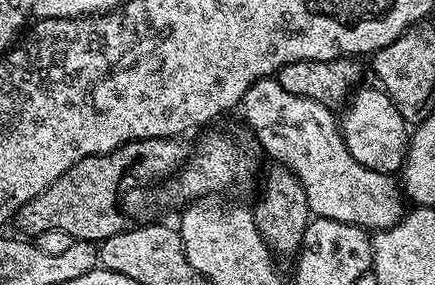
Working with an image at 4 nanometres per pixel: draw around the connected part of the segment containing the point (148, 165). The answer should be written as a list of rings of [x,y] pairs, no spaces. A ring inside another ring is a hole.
[[[178,138],[133,140],[111,152],[76,162],[68,171],[60,174],[60,178],[56,178],[48,190],[36,194],[36,198],[20,206],[16,217],[19,230],[27,232],[22,234],[30,238],[44,234],[44,230],[64,230],[64,234],[73,236],[75,240],[101,242],[112,238],[112,234],[123,231],[128,224],[120,203],[126,175],[131,172],[146,180],[158,180],[161,176],[169,177],[177,173],[192,155],[191,149],[186,149],[182,142]]]

